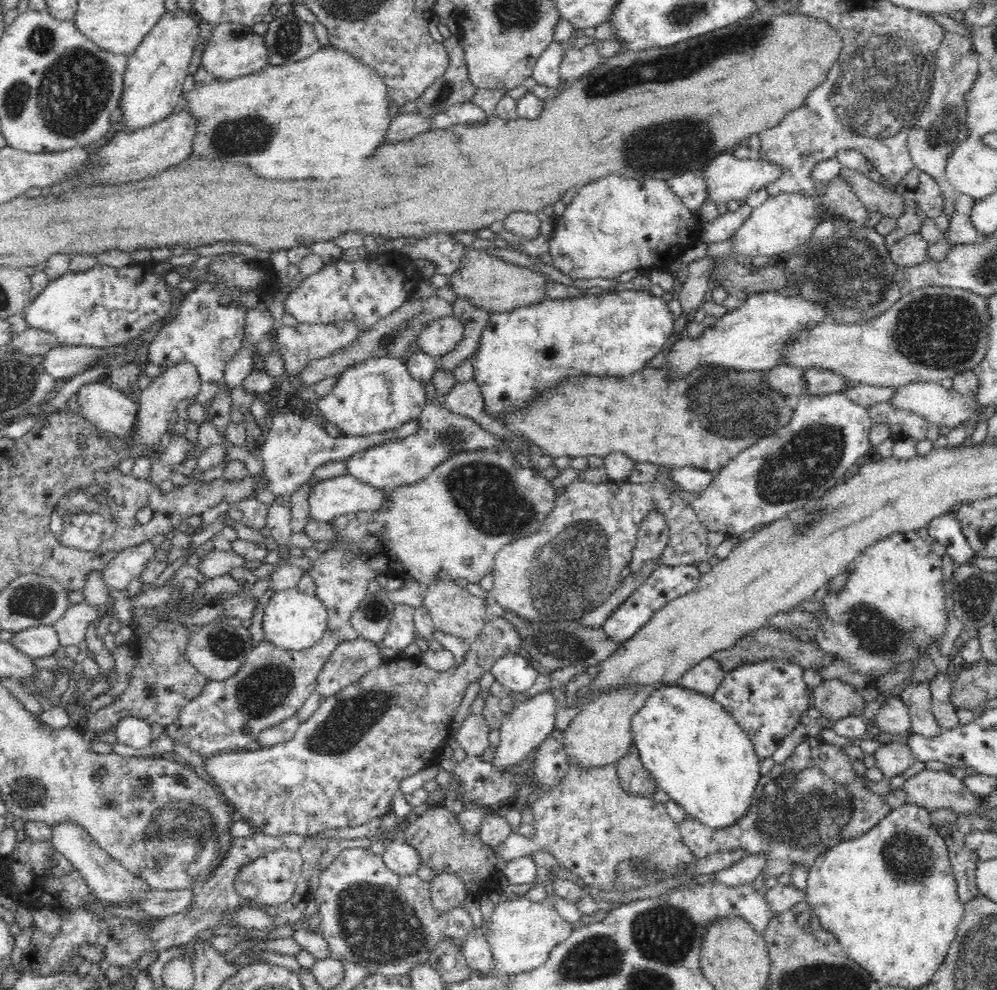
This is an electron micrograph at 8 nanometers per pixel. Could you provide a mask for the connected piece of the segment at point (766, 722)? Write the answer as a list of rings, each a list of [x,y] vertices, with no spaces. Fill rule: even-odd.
[[[770,657],[760,662],[746,663],[727,671],[713,699],[729,712],[733,719],[746,731],[757,755],[770,758],[782,742],[800,726],[804,714],[813,706],[813,689],[805,682],[805,668],[787,658]]]

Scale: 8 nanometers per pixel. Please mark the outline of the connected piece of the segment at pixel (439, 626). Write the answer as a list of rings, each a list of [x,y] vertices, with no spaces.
[[[435,579],[434,582],[428,584],[423,597],[424,607],[428,609],[436,629],[444,634],[474,640],[483,631],[490,618],[483,599],[470,594],[464,587],[464,583],[456,579]]]

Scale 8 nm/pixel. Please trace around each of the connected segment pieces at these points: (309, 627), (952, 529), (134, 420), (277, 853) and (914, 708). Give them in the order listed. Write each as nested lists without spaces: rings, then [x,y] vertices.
[[[300,588],[280,590],[271,596],[264,609],[264,638],[271,640],[282,649],[304,650],[315,645],[328,632],[329,613],[324,601],[318,596],[306,594]]]
[[[946,513],[934,518],[927,526],[930,540],[935,540],[945,546],[948,556],[958,563],[958,567],[976,567],[976,558],[980,558],[978,552],[970,545],[968,537],[962,532],[962,525],[956,515]]]
[[[101,380],[84,384],[76,395],[78,407],[86,419],[90,419],[102,432],[117,436],[121,440],[130,440],[134,437],[134,426],[138,426],[138,406],[126,394]]]
[[[278,849],[245,864],[234,881],[235,891],[246,900],[255,900],[264,906],[286,904],[296,894],[296,884],[302,876],[303,858],[298,851]]]
[[[910,684],[903,690],[900,698],[908,705],[911,716],[911,732],[927,737],[934,736],[942,731],[938,720],[934,716],[934,698],[929,684]]]

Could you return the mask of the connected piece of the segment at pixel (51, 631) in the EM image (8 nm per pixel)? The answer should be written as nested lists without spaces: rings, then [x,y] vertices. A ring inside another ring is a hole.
[[[54,625],[20,631],[10,638],[10,643],[14,643],[18,649],[26,651],[34,659],[40,656],[52,656],[56,654],[56,650],[62,648],[60,635]]]

